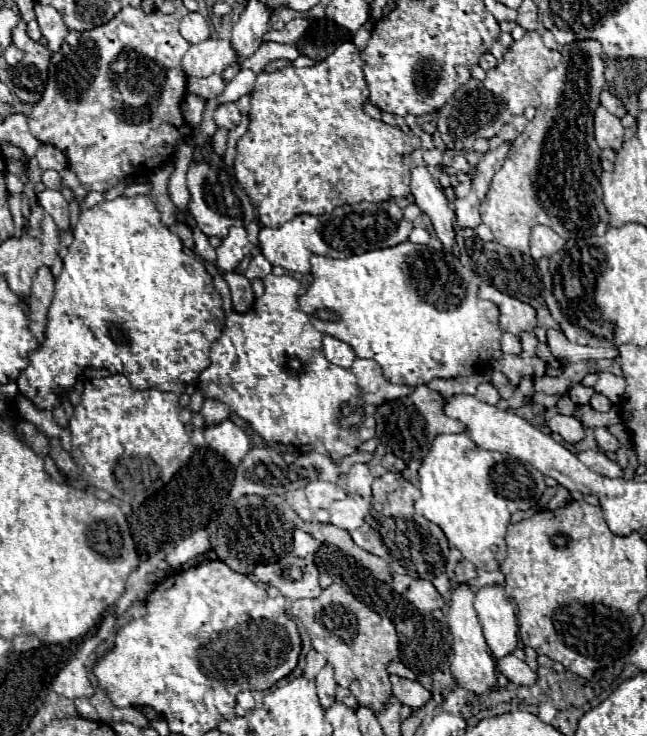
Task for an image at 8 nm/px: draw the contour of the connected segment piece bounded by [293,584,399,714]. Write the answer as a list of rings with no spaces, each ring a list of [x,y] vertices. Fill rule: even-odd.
[[[331,584],[317,598],[293,602],[293,616],[303,622],[307,634],[311,636],[313,648],[319,654],[331,656],[335,682],[341,688],[347,688],[361,706],[367,706],[379,714],[391,698],[387,666],[391,662],[399,662],[399,638],[393,622],[369,610],[339,584]]]

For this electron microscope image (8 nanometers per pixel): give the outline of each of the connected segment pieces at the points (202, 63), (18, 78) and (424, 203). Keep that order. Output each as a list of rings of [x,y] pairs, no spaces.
[[[207,38],[189,46],[183,56],[183,70],[187,76],[205,78],[211,74],[221,74],[227,66],[233,66],[235,62],[237,56],[229,42],[219,38]]]
[[[19,20],[17,28],[13,30],[13,44],[23,50],[23,60],[11,68],[11,94],[23,104],[35,104],[41,100],[47,84],[51,52],[27,36],[23,20]]]
[[[425,166],[413,168],[411,172],[411,194],[415,196],[415,204],[419,204],[419,208],[431,218],[435,234],[443,246],[453,254],[459,254],[455,242],[455,212]]]

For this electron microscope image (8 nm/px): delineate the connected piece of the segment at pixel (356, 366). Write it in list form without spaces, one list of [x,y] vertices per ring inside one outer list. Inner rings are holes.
[[[357,358],[351,366],[351,370],[355,372],[357,380],[359,380],[359,388],[361,388],[361,396],[365,402],[379,406],[385,404],[389,400],[397,400],[397,398],[405,398],[409,394],[409,386],[393,386],[381,372],[379,364],[365,360],[365,358]]]

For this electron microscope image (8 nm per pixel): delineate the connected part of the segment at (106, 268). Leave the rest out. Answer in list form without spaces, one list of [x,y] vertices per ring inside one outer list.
[[[119,196],[115,200],[103,200],[99,204],[95,204],[93,208],[81,212],[79,222],[73,230],[73,236],[77,240],[77,244],[71,244],[71,252],[67,254],[67,258],[63,260],[63,272],[55,282],[55,298],[51,302],[49,314],[47,314],[47,330],[45,330],[45,340],[43,344],[33,350],[27,360],[29,366],[23,370],[23,374],[17,380],[19,386],[19,396],[29,398],[37,408],[41,410],[53,410],[57,404],[61,404],[59,394],[69,394],[73,390],[73,384],[77,380],[77,368],[85,370],[87,366],[91,368],[107,368],[111,374],[121,374],[131,382],[133,388],[137,390],[147,390],[147,388],[157,388],[161,392],[175,392],[181,394],[185,392],[185,388],[189,384],[197,384],[199,374],[209,366],[209,348],[213,344],[213,340],[217,340],[217,336],[221,336],[221,328],[223,328],[223,308],[221,308],[221,296],[213,286],[213,276],[205,270],[205,266],[201,264],[201,260],[197,260],[195,256],[187,256],[183,254],[183,244],[179,240],[177,234],[169,232],[169,228],[165,224],[161,224],[159,220],[159,212],[153,204],[153,200],[149,196],[133,196],[133,198],[125,198]]]

